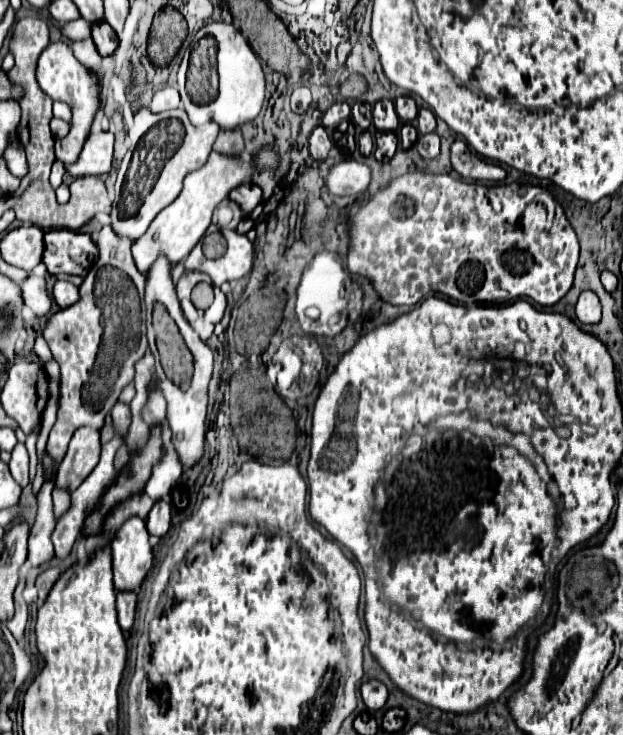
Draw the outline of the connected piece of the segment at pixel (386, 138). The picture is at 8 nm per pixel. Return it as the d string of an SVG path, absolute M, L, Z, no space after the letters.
M376 133L376 149L374 149L374 157L378 161L390 161L396 153L396 133Z

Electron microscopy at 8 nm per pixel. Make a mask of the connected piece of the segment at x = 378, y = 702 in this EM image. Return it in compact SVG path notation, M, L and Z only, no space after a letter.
M366 681L362 683L360 687L360 693L362 693L362 699L364 699L364 705L372 711L376 709L382 709L386 699L388 699L388 689L384 683L380 681Z

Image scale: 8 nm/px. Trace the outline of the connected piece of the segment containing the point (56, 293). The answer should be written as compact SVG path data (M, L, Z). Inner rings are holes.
M56 281L52 297L62 309L66 309L66 307L74 305L76 301L80 301L80 289L70 281Z

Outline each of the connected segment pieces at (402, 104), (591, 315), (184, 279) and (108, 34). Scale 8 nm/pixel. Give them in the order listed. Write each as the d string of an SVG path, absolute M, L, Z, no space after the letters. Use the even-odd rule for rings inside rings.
M398 97L398 99L394 101L394 105L396 105L398 117L400 117L404 123L410 123L410 121L416 119L418 107L416 107L416 103L414 103L412 97Z
M586 289L580 293L578 303L576 303L576 317L582 323L598 323L600 321L600 299L594 291Z
M184 271L182 277L178 279L178 285L176 285L176 289L178 289L178 299L180 299L180 305L182 305L182 311L184 311L184 317L186 317L186 319L190 317L190 315L186 315L186 309L192 309L192 307L194 307L192 301L186 301L186 299L190 299L190 291L192 291L192 287L194 287L198 281L208 281L208 275L200 273L200 271Z
M96 25L96 29L92 29L92 39L96 43L96 47L100 49L98 53L102 57L112 57L118 49L118 37L114 33L114 29L110 25Z

